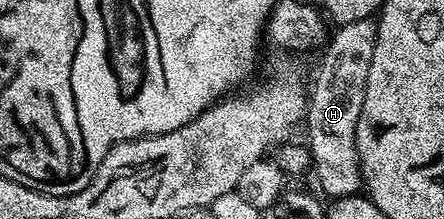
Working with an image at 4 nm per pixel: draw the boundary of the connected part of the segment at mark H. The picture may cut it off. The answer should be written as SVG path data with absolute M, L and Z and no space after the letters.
M372 18L336 28L323 49L315 89L310 90L307 99L305 125L309 127L307 148L311 154L311 165L314 173L317 173L320 187L333 199L358 194L363 185L358 161L357 129L376 40L377 24Z

